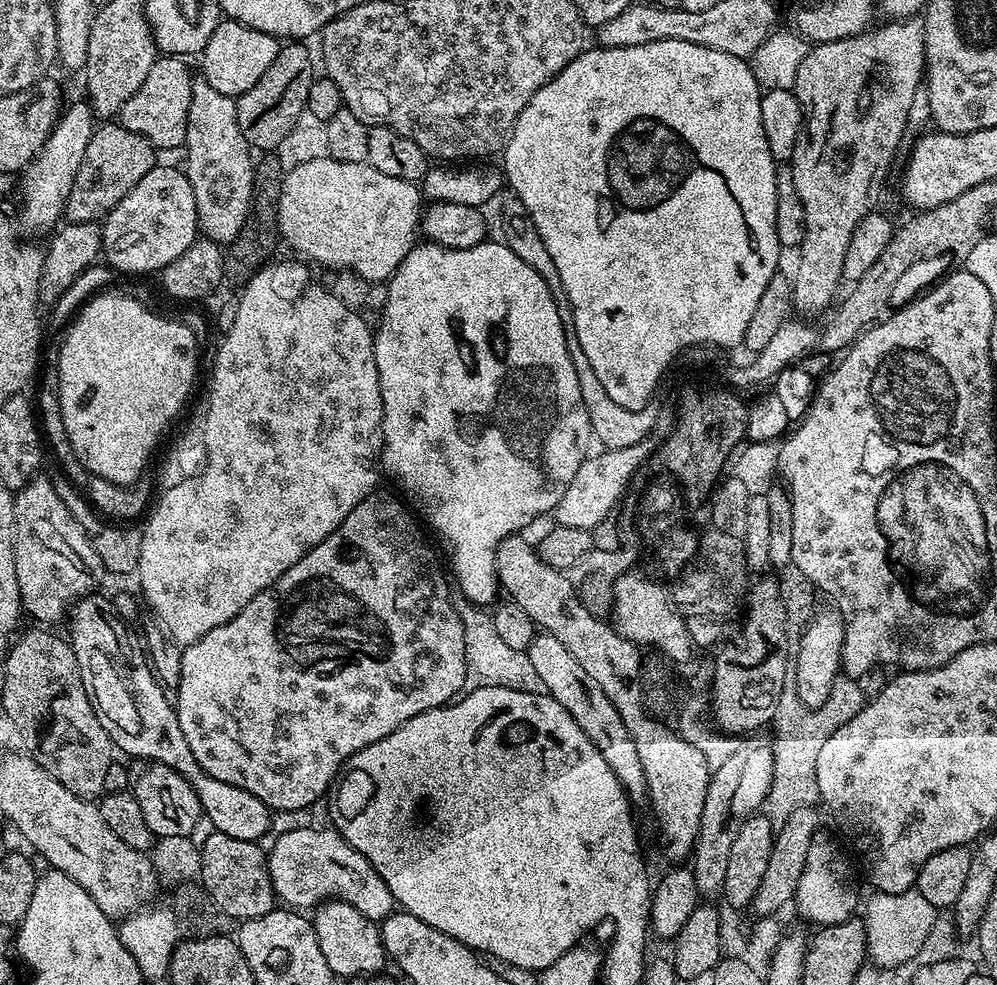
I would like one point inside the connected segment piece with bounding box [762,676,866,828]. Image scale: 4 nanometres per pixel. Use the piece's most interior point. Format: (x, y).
(794, 784)

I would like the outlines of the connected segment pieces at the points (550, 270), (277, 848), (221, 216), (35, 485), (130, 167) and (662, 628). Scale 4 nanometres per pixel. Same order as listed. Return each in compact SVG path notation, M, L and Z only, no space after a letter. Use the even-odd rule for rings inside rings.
M515 194L501 195L500 228L504 231L502 243L514 250L538 278L546 282L550 294L554 298L554 306L558 306L558 319L562 322L562 330L566 334L566 350L570 350L570 362L574 362L574 374L578 374L578 387L582 389L582 402L586 406L586 414L590 418L590 426L595 443L604 450L622 450L622 446L634 446L642 442L650 434L654 422L661 412L661 405L649 402L642 410L626 410L626 406L618 406L610 394L606 394L606 386L598 382L598 374L594 374L594 365L586 359L582 345L578 343L578 330L574 330L574 310L570 306L570 298L566 294L566 286L562 286L562 278L558 275L558 266L554 266L554 258L550 258L550 250L546 250L546 242L542 242L542 234L538 234L538 226L534 226L534 218L522 206ZM504 196L504 197L503 197Z
M327 827L292 828L273 842L272 849L267 849L268 873L276 891L276 900L292 910L312 910L325 901L341 900L354 906L354 910L362 910L366 918L377 922L384 920L397 907L397 902L390 894L386 882L382 882L374 866L370 866L370 862L366 862L366 858L358 854L358 850L354 850L354 846L350 846L350 842L346 842L346 838L342 838L335 827Z
M203 78L192 81L184 144L188 148L186 175L190 190L194 190L199 231L216 244L227 246L242 230L248 217L252 202L254 156L251 156L253 153L242 130L238 130L235 99L218 94L218 90L214 90L214 86Z
M37 474L32 477L26 487L15 493L14 502L14 574L18 576L20 591L20 606L44 626L56 626L67 617L73 603L82 596L95 593L96 583L100 575L105 575L106 569L101 564L88 535L78 526L78 522L66 510L66 502L58 498L58 490L54 490L52 480Z
M104 122L93 131L90 146L86 146L86 154L82 154L82 166L78 166L78 174L74 178L74 186L68 195L64 207L64 216L74 223L90 223L99 221L108 215L116 203L158 163L157 149L142 134L134 134L123 128L118 122Z
M627 570L617 575L612 580L613 584L613 604L610 615L610 623L616 632L624 640L629 640L631 644L637 646L645 646L644 644L653 644L660 652L665 652L672 660L677 660L678 663L684 664L693 659L693 654L688 648L687 632L684 632L683 624L676 619L675 613L668 608L673 597L670 595L669 589L664 584L652 581L650 577L643 576L637 570Z

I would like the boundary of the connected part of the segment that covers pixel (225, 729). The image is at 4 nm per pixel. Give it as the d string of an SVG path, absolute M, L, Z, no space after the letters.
M377 490L366 498L362 498L362 502L358 502L358 506L354 506L354 510L350 510L350 514L346 514L346 518L338 526L338 530L334 530L334 534L330 534L322 542L318 542L318 546L314 546L314 550L310 550L301 560L294 562L294 566L290 566L290 570L286 570L286 574L282 574L282 578L278 578L269 588L254 594L254 598L250 598L250 602L246 602L246 606L242 606L242 610L238 610L238 614L234 614L234 618L230 618L230 622L226 622L222 626L214 626L214 630L210 630L210 634L202 634L202 638L198 638L193 644L183 645L180 677L178 686L174 690L174 707L178 726L182 726L182 734L186 734L186 746L190 746L198 766L202 766L206 775L218 778L218 782L230 782L230 786L238 786L242 790L254 794L254 798L258 798L270 810L276 811L277 808L280 812L300 812L303 808L310 807L327 788L329 791L330 785L337 779L344 764L354 754L358 754L358 750L366 750L366 746L374 746L374 742L386 738L386 734L394 734L394 730L398 730L398 726L402 726L418 714L429 712L435 708L443 708L445 704L455 701L465 691L466 641L462 639L462 622L458 622L458 614L452 605L450 584L448 588L443 574L440 573L440 564L436 561L431 546L424 541L424 536L420 533L421 525L418 523L417 517L409 511L405 501L399 495L396 496L391 496L390 493L383 492L383 490Z

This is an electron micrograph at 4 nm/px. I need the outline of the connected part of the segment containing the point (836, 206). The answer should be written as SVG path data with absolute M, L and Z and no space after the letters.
M921 17L893 19L884 22L881 28L875 28L857 36L809 47L798 66L794 91L804 111L804 129L790 163L794 170L794 187L798 190L798 198L802 198L802 210L806 210L806 238L800 243L800 261L792 276L792 303L797 313L820 312L833 307L836 291L844 280L842 262L846 262L846 249L850 246L854 226L879 205L876 203L880 200L884 179L892 168L900 139L906 136L914 94L926 76Z

